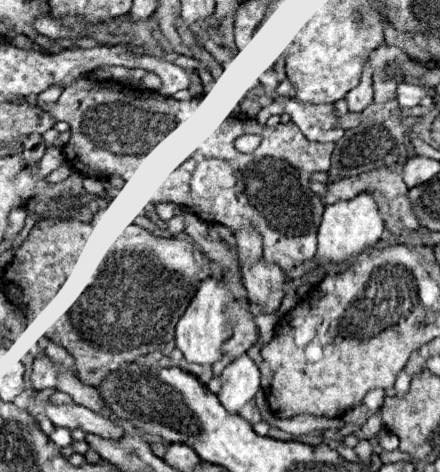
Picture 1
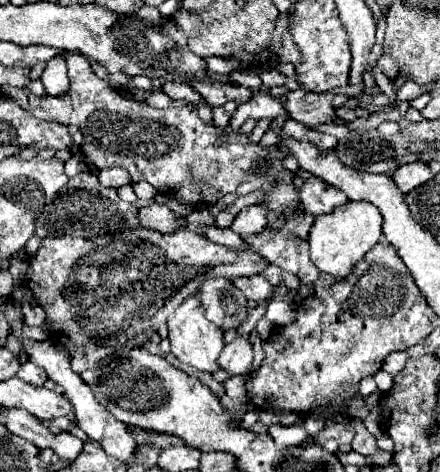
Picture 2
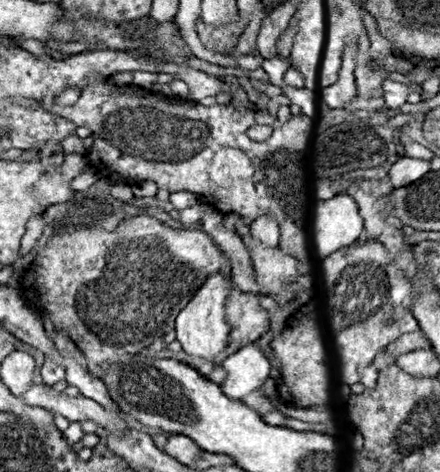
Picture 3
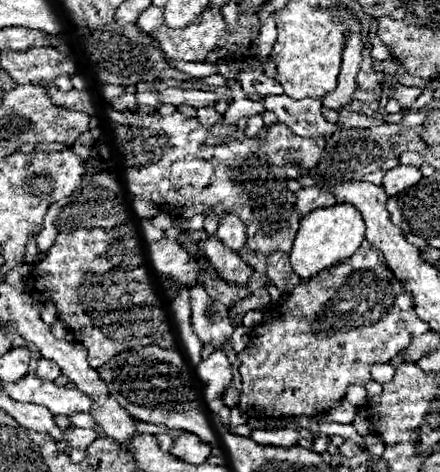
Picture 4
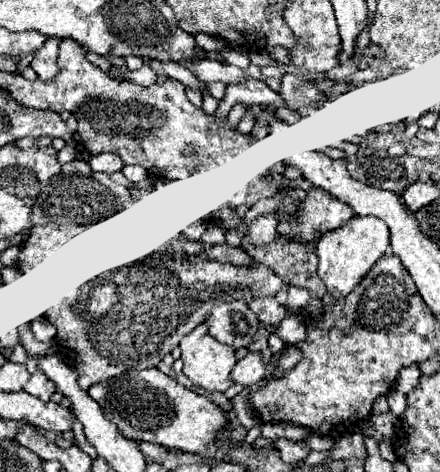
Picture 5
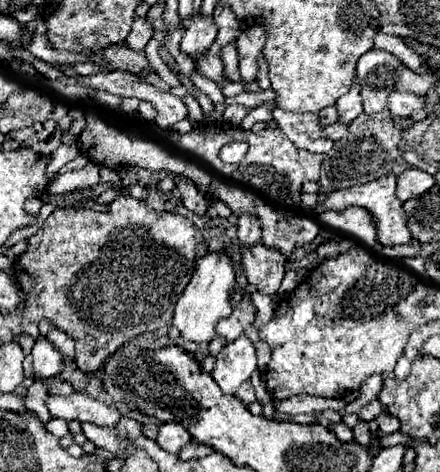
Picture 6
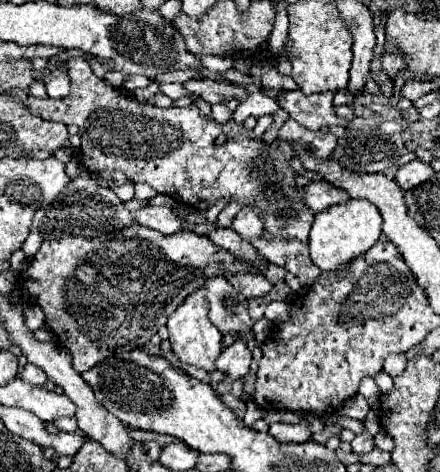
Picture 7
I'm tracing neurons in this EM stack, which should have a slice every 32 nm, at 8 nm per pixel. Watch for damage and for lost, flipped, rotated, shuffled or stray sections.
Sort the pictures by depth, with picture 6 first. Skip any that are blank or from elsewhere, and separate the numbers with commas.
6, 1, 3, 4, 7, 2, 5

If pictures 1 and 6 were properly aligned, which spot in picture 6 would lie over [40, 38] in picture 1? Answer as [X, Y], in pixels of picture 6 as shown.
[36, 62]

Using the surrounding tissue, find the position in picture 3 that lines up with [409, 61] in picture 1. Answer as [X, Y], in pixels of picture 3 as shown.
[394, 57]

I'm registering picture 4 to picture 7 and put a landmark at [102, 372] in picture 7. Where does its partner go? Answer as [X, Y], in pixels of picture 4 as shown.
[116, 366]

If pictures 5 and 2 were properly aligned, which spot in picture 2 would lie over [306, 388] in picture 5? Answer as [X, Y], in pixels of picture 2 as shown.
[298, 374]

